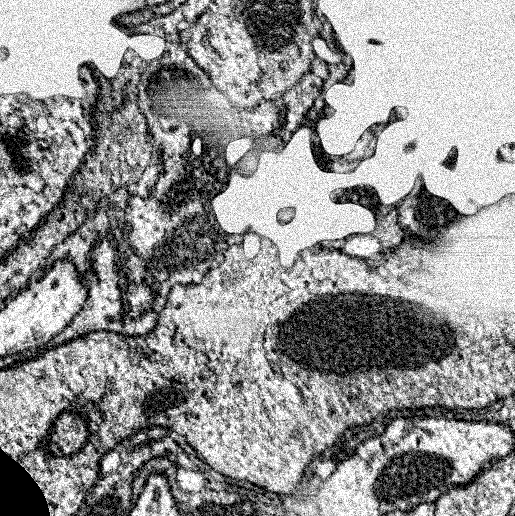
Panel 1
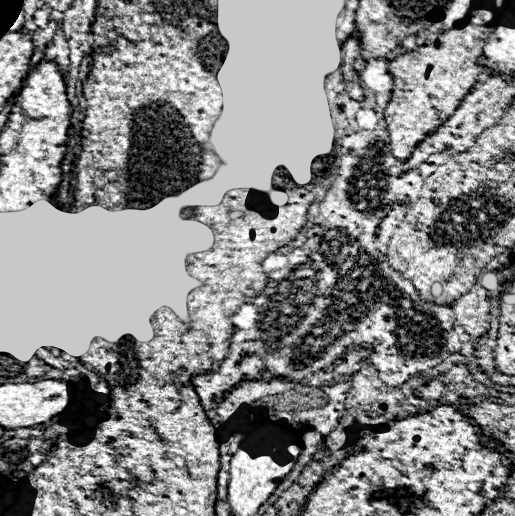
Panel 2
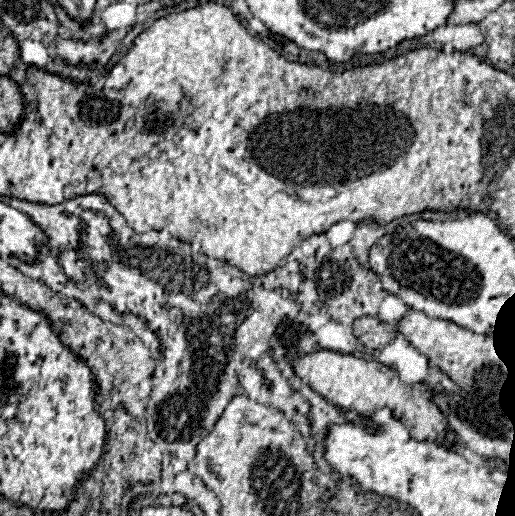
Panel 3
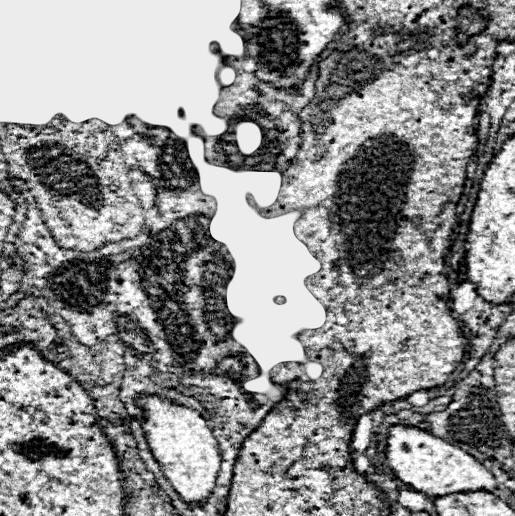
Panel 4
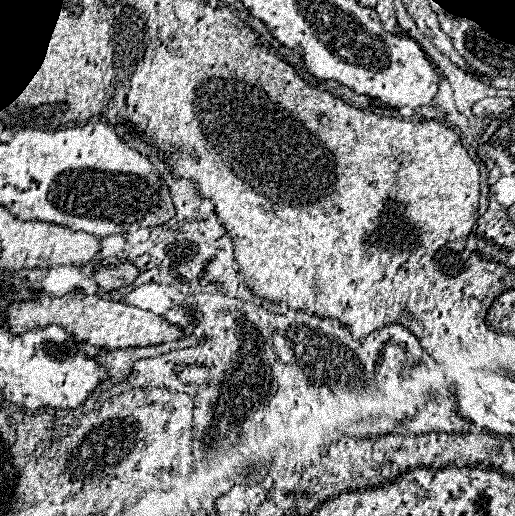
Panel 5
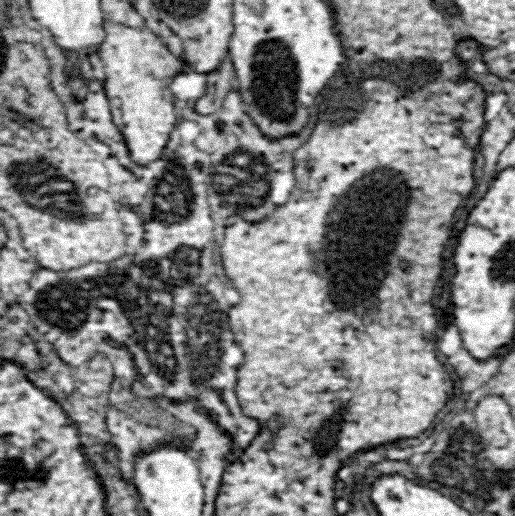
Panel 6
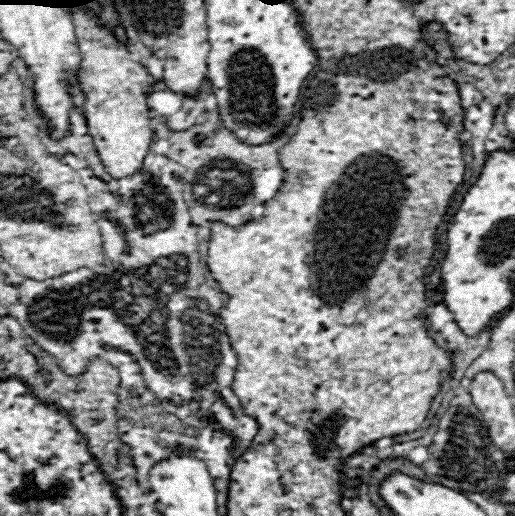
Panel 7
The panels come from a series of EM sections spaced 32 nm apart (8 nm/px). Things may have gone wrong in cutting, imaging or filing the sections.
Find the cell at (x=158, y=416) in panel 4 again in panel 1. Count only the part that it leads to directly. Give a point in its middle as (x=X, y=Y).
(x=42, y=311)

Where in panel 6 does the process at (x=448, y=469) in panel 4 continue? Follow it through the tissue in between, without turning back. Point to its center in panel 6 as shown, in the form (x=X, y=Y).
(x=419, y=515)

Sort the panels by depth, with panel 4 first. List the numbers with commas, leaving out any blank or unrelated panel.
4, 2, 6, 7, 1, 3, 5

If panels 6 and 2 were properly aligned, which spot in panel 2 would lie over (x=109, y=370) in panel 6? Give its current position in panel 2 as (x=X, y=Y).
(x=357, y=370)

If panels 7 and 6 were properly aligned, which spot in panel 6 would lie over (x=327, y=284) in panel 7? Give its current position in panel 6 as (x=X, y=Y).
(x=338, y=290)

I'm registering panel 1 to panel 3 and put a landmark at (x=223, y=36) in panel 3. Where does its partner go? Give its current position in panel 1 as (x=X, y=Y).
(x=284, y=459)

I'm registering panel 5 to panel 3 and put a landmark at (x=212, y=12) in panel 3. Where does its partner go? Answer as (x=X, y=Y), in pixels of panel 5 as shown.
(x=446, y=136)

